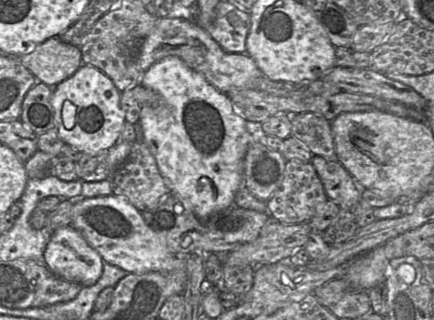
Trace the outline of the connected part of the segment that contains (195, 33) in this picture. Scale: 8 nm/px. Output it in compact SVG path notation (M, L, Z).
M159 17L139 47L137 63L144 72L155 62L171 55L181 58L191 69L202 74L209 83L223 93L235 89L256 89L256 80L264 76L248 54L226 52L194 20Z

